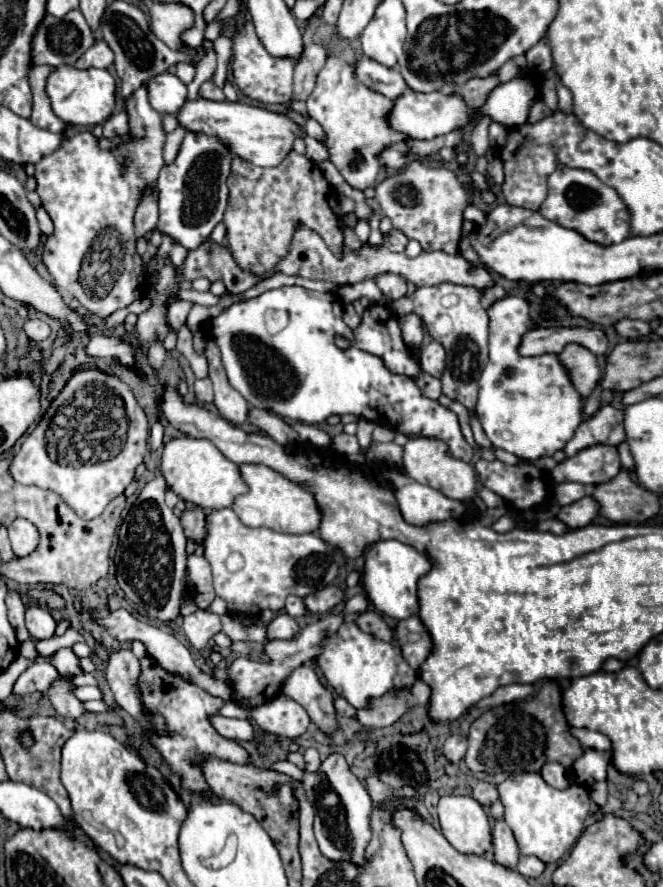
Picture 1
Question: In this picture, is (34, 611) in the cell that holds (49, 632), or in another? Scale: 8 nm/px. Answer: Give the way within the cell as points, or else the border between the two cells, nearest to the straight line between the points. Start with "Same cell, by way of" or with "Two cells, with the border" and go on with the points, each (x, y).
Same cell, by way of (41, 622)

